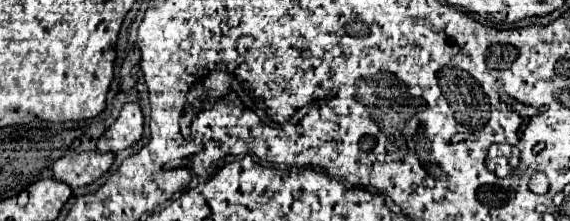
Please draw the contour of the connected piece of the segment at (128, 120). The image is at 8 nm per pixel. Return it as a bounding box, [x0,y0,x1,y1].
[97,103,143,153]

